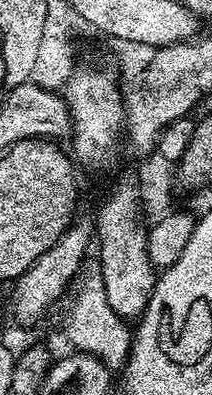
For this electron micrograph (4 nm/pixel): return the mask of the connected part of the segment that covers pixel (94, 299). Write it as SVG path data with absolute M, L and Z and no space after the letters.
M92 274L84 280L82 278L73 292L70 314L66 318L66 336L73 345L72 348L79 353L94 355L111 370L123 369L127 365L133 333L131 327L106 301L105 286L100 276Z

